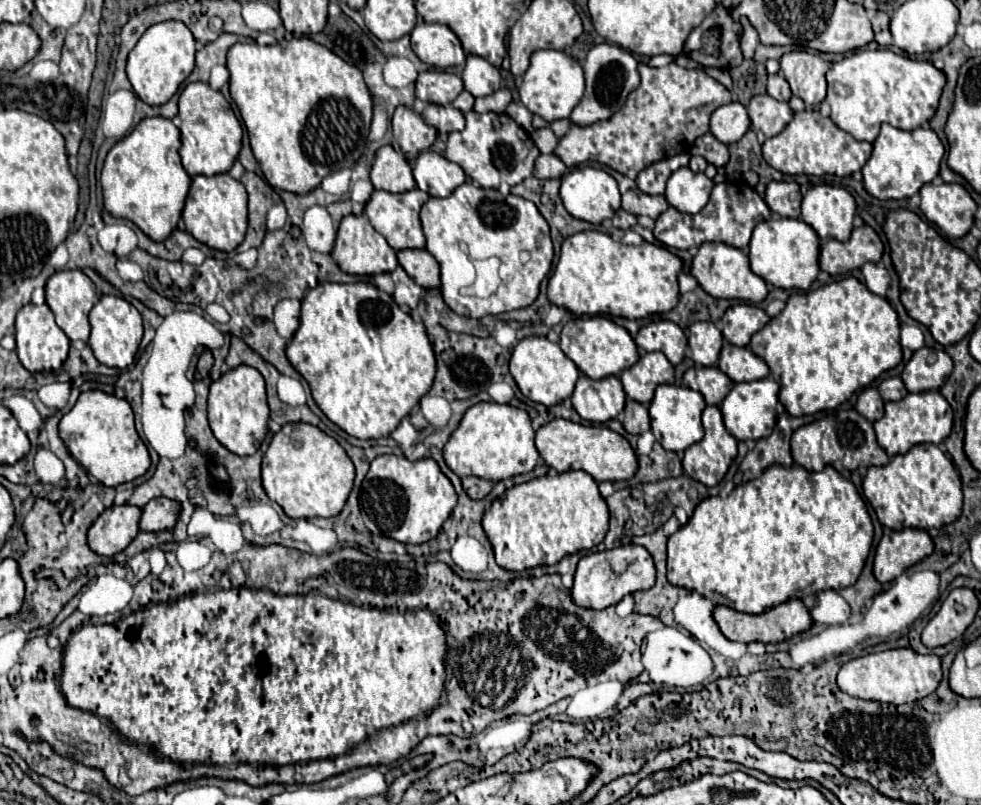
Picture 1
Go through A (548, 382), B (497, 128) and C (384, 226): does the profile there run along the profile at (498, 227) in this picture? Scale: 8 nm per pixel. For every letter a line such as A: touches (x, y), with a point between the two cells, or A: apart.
A: apart
B: touches (481, 185)
C: touches (421, 223)

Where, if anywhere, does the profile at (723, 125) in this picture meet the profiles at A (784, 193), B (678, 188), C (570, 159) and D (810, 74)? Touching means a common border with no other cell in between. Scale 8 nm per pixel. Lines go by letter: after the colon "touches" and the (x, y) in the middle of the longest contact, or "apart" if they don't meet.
A: apart
B: apart
C: touches (713, 112)
D: apart

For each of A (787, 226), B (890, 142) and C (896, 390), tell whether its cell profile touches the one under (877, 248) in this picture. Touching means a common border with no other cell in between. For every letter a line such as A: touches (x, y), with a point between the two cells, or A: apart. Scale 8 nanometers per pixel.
A: touches (818, 255)
B: apart
C: apart

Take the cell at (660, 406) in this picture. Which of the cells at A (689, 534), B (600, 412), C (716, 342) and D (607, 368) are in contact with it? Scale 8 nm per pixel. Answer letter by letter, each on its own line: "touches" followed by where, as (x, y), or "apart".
A: apart
B: apart
C: apart
D: apart

